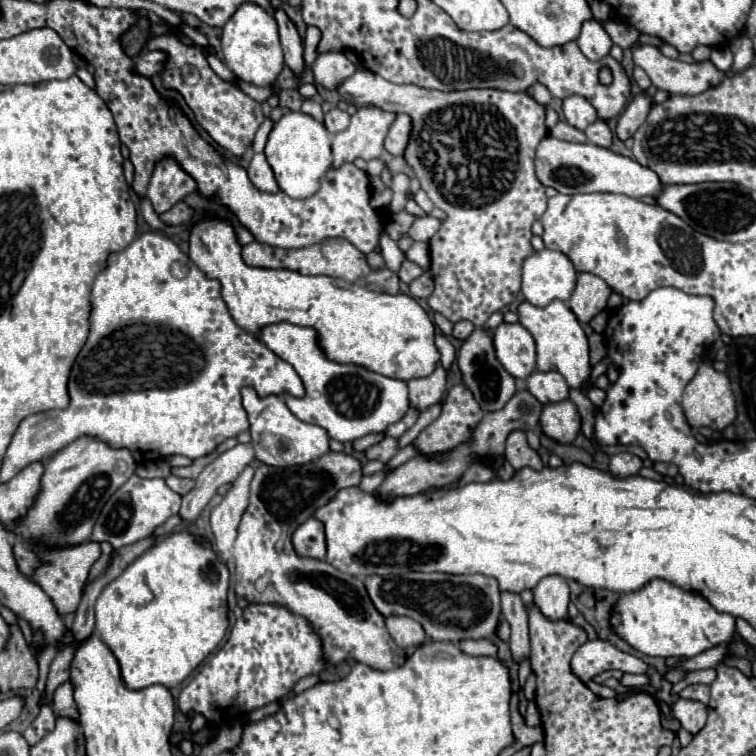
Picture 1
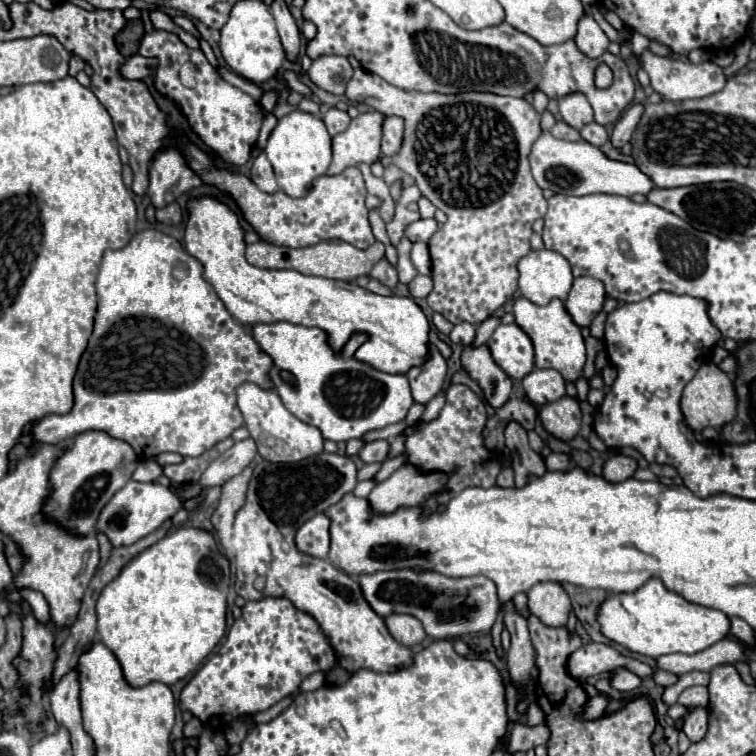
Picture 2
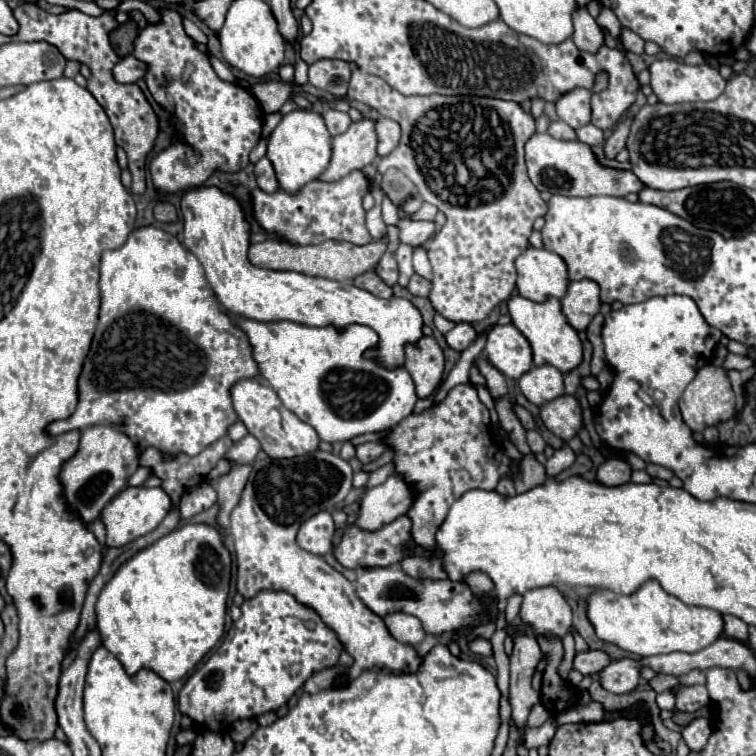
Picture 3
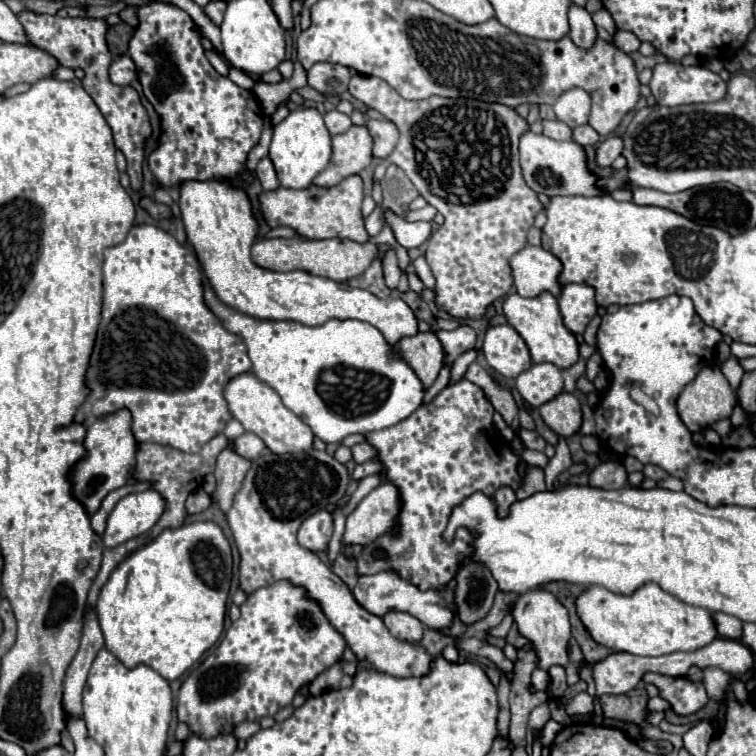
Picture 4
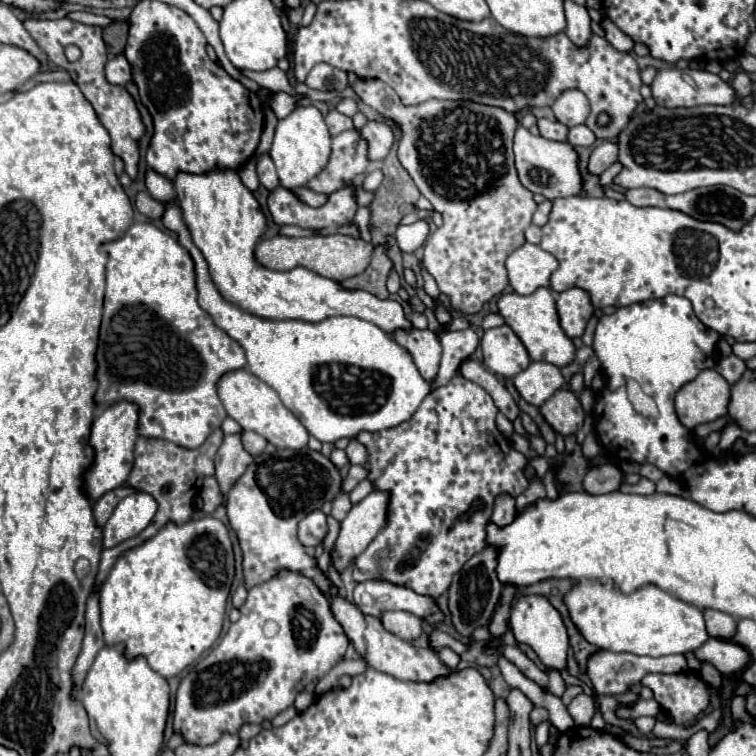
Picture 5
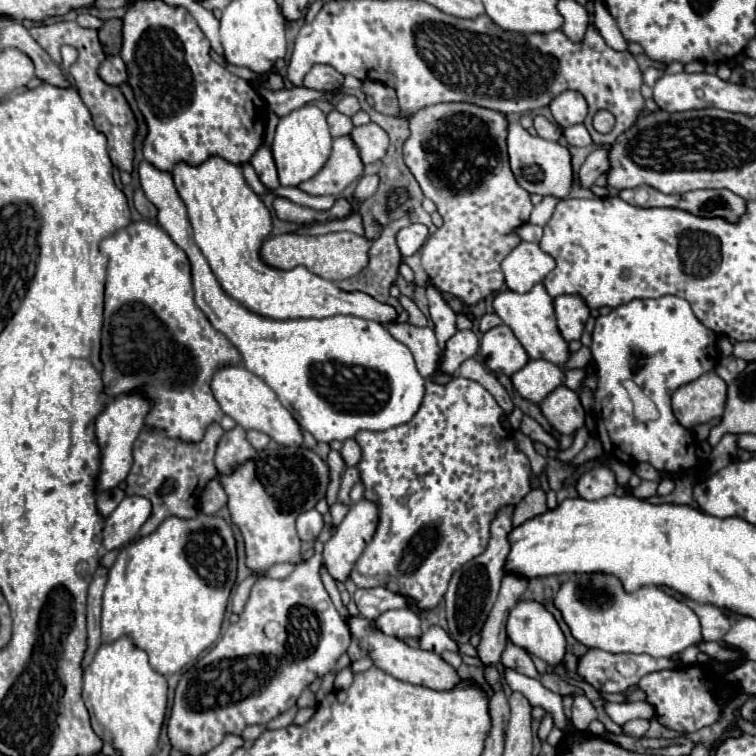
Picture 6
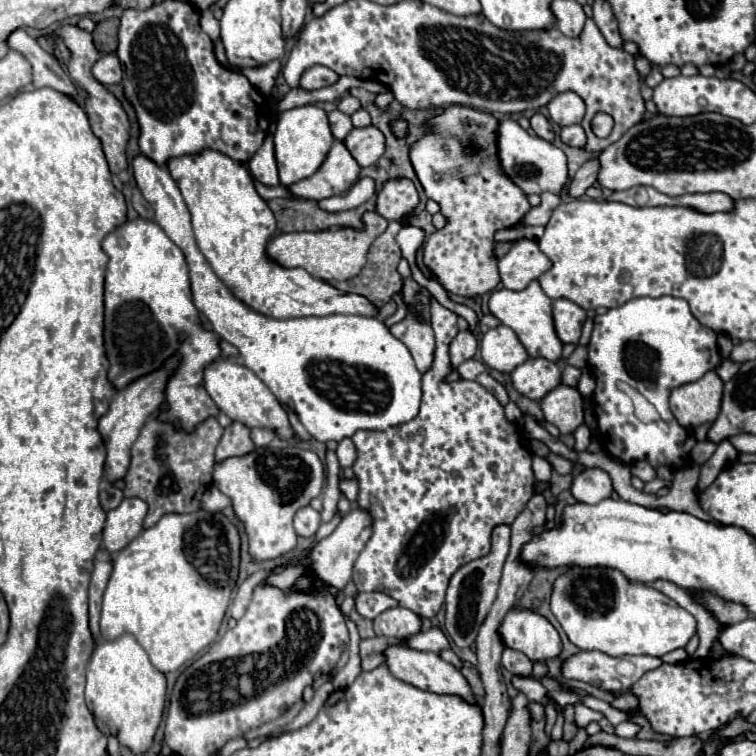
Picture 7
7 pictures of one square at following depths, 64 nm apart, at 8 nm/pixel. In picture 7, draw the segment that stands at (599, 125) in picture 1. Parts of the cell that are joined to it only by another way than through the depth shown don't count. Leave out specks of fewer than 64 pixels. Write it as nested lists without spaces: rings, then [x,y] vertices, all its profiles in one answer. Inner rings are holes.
[[[574,124],[574,126],[564,126],[560,130],[560,138],[564,144],[568,146],[576,146],[576,148],[584,148],[586,146],[586,132],[582,130],[582,126]]]

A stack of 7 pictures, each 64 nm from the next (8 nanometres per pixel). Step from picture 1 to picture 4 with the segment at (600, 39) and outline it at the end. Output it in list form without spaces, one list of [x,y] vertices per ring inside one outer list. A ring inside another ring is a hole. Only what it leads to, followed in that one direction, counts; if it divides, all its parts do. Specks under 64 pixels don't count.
[[[572,6],[568,12],[570,18],[570,38],[578,48],[592,48],[598,34],[596,34],[596,26],[592,22],[592,16],[580,8],[580,6]]]

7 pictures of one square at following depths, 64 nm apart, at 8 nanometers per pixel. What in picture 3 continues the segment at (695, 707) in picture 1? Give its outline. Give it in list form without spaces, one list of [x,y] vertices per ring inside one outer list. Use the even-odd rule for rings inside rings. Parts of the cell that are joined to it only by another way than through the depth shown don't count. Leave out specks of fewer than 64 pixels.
[[[696,718],[682,730],[682,736],[684,736],[688,748],[696,750],[696,752],[700,748],[704,748],[710,734],[712,734],[712,722],[708,718]]]

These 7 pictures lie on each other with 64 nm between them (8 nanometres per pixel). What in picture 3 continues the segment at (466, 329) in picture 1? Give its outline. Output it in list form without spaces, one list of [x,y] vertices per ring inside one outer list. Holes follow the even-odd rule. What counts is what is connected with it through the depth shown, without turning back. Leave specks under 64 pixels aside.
[[[456,324],[448,334],[446,334],[446,342],[450,344],[450,348],[462,352],[466,350],[472,342],[476,340],[476,330],[470,324]]]

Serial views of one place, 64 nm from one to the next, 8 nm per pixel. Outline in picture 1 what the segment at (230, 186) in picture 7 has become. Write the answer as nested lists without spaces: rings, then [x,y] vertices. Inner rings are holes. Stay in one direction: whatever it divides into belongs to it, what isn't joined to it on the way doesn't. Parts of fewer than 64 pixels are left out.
[[[202,220],[196,222],[190,230],[190,258],[192,262],[208,276],[216,278],[222,284],[222,298],[228,304],[228,310],[236,324],[248,334],[260,336],[264,326],[276,322],[290,322],[296,326],[314,328],[318,334],[318,346],[328,360],[338,364],[358,364],[366,370],[378,372],[388,378],[410,382],[414,378],[426,378],[434,372],[440,362],[440,352],[434,344],[434,322],[424,312],[424,308],[406,294],[382,294],[366,290],[360,284],[344,284],[338,278],[330,276],[304,276],[292,270],[264,270],[246,266],[242,256],[242,246],[236,240],[236,234],[226,220]]]

